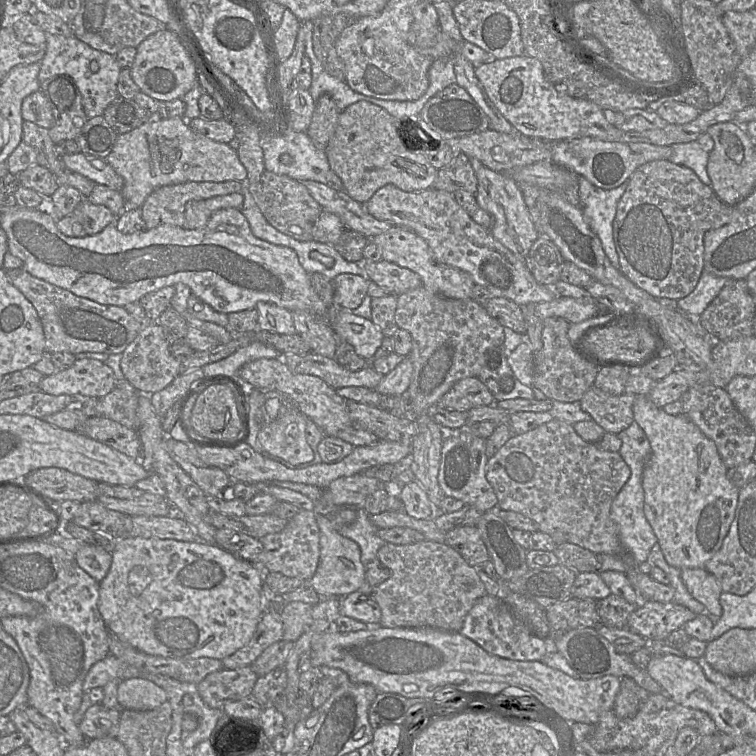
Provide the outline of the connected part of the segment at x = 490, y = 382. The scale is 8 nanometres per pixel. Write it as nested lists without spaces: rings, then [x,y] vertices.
[[[502,346],[487,351],[477,378],[487,386],[496,401],[535,398],[532,387],[524,385],[515,377]]]

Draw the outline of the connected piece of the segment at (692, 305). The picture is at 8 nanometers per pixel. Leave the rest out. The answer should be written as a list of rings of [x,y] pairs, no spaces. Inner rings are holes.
[[[703,270],[694,290],[687,296],[676,300],[676,308],[691,319],[699,318],[721,289],[731,280],[737,279],[716,276]]]

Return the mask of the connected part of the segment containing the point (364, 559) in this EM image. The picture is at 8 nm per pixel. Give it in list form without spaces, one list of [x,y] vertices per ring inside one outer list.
[[[362,507],[355,508],[357,509],[355,521],[337,529],[342,536],[353,540],[359,545],[361,562],[366,566],[377,557],[378,550],[387,542],[378,536],[377,530],[379,528],[369,520],[369,514]]]

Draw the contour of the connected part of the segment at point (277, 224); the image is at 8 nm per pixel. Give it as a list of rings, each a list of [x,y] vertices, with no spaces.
[[[264,171],[256,182],[248,185],[248,190],[264,218],[275,229],[298,241],[313,240],[313,224],[324,209],[301,181]]]

